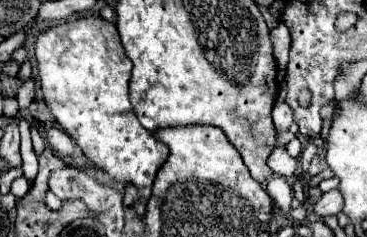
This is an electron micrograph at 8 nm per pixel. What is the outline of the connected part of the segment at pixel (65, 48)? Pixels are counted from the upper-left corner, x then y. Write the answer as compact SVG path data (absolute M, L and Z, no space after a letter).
M85 16L39 32L33 46L35 46L35 62L41 78L43 100L49 106L55 120L79 144L83 154L95 166L103 168L109 176L113 176L121 184L133 182L139 190L139 202L135 204L135 208L145 206L151 196L153 178L161 168L161 164L165 162L165 158L169 156L169 150L163 142L159 142L149 130L141 126L141 122L133 112L133 106L129 102L129 90L127 90L131 62L123 52L115 24L103 20L101 16Z

